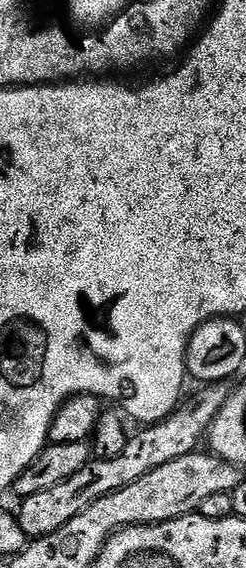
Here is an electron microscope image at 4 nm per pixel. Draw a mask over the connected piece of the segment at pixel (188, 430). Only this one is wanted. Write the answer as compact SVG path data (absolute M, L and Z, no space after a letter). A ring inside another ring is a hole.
M204 385L191 399L188 397L174 414L160 422L144 425L135 435L132 433L119 456L94 459L85 464L81 472L69 476L69 480L61 480L61 484L53 484L53 488L45 488L45 492L37 492L34 496L22 499L17 509L21 532L28 540L49 536L49 532L57 532L61 524L69 524L77 512L89 508L89 504L101 500L101 496L109 496L109 492L117 492L133 484L133 480L141 480L141 476L153 472L153 468L161 468L161 464L169 464L169 460L177 460L177 456L196 453L206 439L207 429L211 427L217 412L221 412L227 403L228 393L226 385Z

